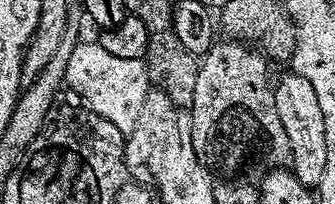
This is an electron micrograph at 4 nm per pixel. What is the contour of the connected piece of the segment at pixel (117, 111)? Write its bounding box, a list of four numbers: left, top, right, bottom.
[65,41,144,135]

